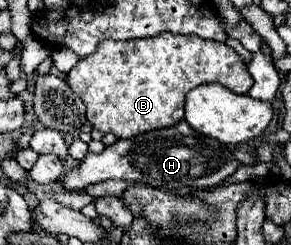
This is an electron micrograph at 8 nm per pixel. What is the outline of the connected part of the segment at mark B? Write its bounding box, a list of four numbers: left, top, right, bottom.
[68,33,254,139]

